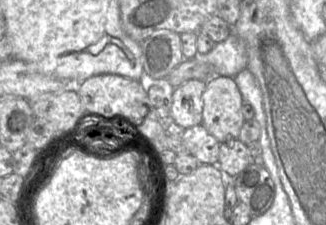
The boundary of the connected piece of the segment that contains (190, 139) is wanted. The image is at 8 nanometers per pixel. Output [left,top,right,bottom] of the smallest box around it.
[183,124,221,165]

